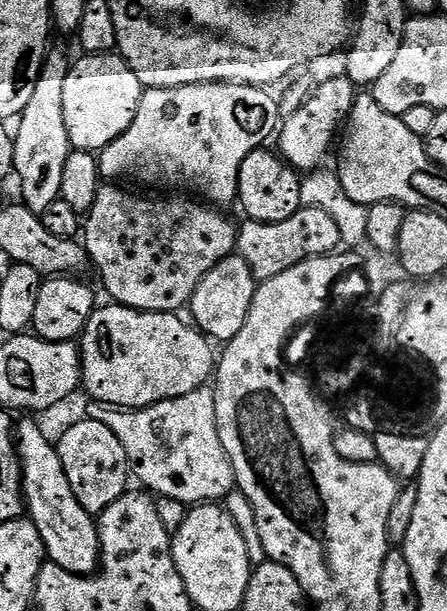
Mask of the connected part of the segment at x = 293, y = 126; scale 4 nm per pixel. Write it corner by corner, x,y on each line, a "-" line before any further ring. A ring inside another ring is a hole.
337,73
333,79
326,80
321,87
313,86
308,100
293,115
287,116
279,128
278,151
284,162
300,173
311,173
323,168
324,158
327,157
332,142
334,142
333,147
337,142
348,115
356,103
357,94
358,88
343,73

